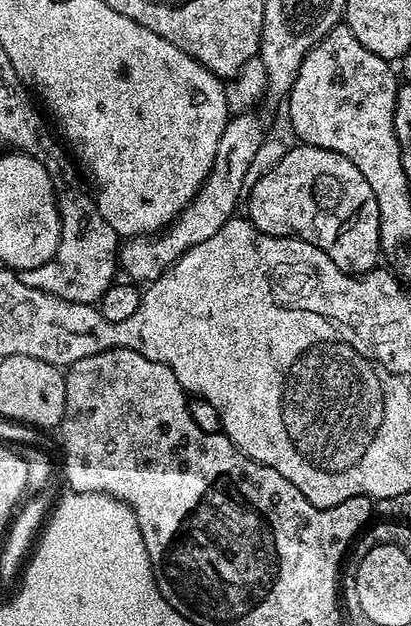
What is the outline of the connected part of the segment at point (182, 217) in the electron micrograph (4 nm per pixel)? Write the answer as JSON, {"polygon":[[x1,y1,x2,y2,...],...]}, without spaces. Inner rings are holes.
{"polygon":[[242,112,231,117,220,136,220,144,216,144,216,160,212,160,212,168,208,172,206,182,198,189,196,197,157,236,131,238,121,243,120,270,131,283,149,284,156,281,179,258,196,248,196,244,204,244,204,240,216,236,216,232,220,232,220,228,224,228,224,224,235,217,237,210,234,209,237,208,238,201,240,206,247,189,244,175,252,165,263,140,262,122,254,112]]}

